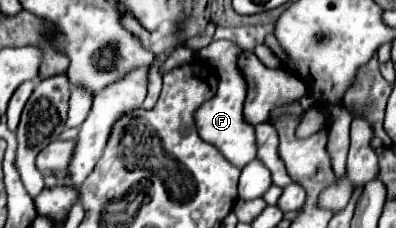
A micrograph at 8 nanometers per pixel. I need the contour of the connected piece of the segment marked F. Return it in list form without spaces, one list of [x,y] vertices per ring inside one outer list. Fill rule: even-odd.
[[[227,39],[211,41],[207,47],[203,47],[199,51],[201,61],[215,67],[215,71],[219,75],[219,87],[217,87],[217,95],[213,99],[209,99],[203,107],[199,107],[199,111],[195,115],[201,139],[215,143],[217,149],[229,161],[233,161],[239,169],[243,169],[243,165],[247,165],[257,155],[255,127],[251,123],[247,123],[247,119],[243,115],[243,105],[245,105],[245,99],[247,99],[247,79],[245,79],[239,63],[237,63],[243,53],[247,53],[247,51],[241,49],[237,43],[227,41]]]

